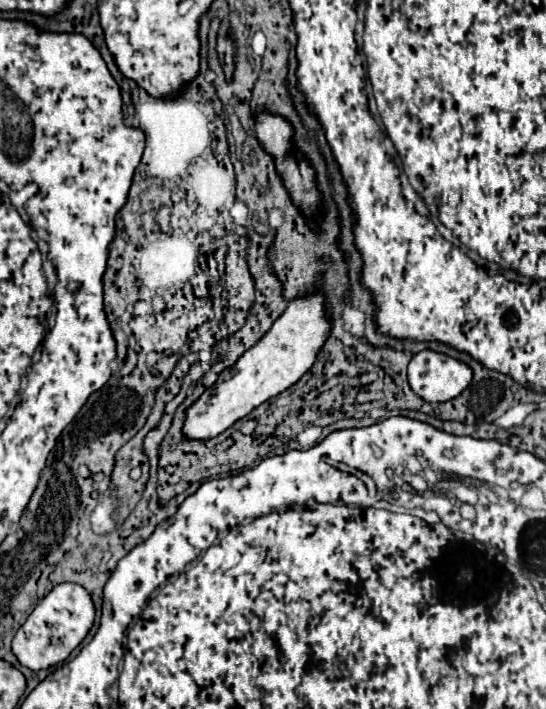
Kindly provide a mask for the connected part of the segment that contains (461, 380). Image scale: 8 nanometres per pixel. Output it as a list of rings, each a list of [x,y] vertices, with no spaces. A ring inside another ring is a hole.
[[[423,350],[409,362],[409,384],[425,402],[453,400],[471,384],[471,368],[447,354]]]

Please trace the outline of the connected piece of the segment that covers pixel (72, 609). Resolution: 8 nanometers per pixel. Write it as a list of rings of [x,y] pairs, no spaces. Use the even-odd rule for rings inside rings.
[[[57,584],[29,614],[13,638],[13,654],[29,670],[45,670],[61,664],[83,642],[95,620],[95,608],[89,592],[79,584]]]

